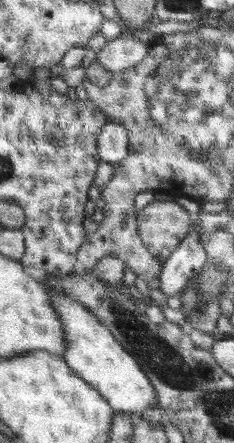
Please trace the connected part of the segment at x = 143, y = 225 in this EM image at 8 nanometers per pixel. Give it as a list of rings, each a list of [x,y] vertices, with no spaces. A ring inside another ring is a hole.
[[[160,197],[138,212],[139,230],[150,252],[163,264],[186,238],[191,226],[187,210]]]

